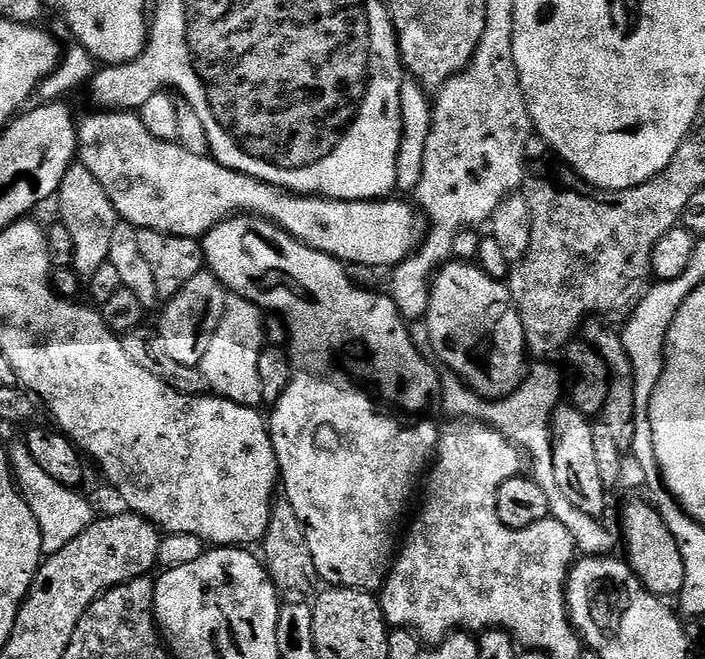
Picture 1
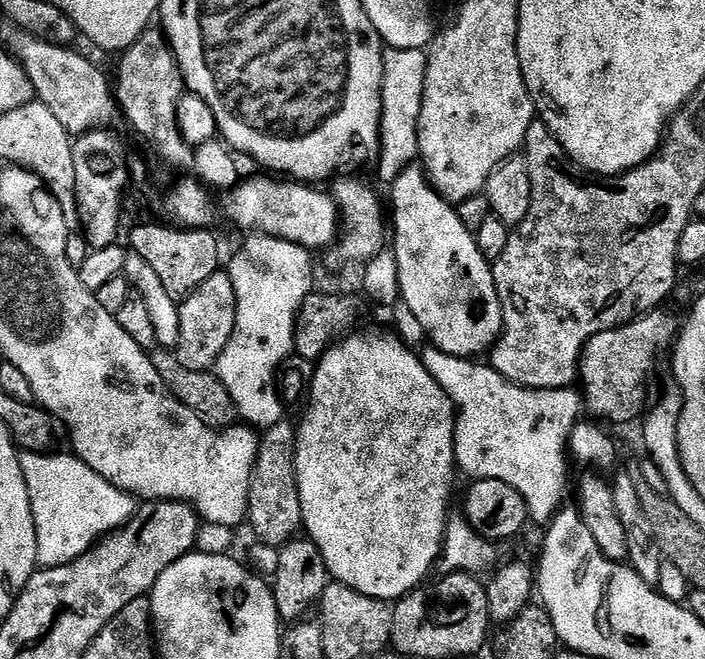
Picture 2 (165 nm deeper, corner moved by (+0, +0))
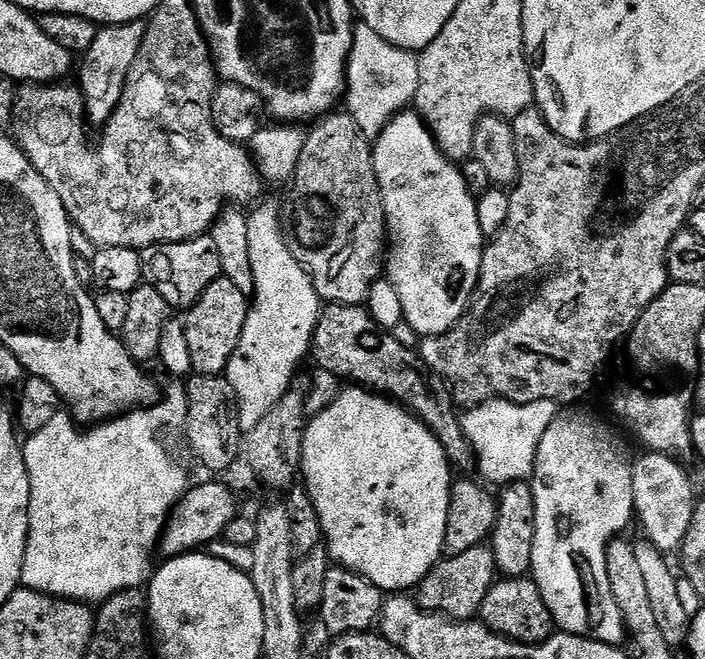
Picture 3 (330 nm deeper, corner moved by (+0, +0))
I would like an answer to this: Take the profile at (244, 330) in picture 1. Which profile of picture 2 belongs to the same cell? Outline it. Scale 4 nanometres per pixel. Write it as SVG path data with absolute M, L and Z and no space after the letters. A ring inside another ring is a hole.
M252 234L240 248L240 253L226 264L230 282L234 282L236 295L236 321L230 338L224 343L222 354L215 366L216 377L230 390L230 398L236 407L236 415L245 425L256 430L273 428L277 422L285 419L285 405L276 393L276 371L280 363L294 352L294 330L296 316L302 302L314 290L312 284L312 256L309 249L294 242L286 242L277 236Z

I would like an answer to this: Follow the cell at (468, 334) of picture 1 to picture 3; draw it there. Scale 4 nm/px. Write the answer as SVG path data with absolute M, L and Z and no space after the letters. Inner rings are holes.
M415 110L399 112L385 126L372 144L372 161L384 207L386 279L393 284L402 302L403 323L409 324L420 338L444 336L463 318L480 281L486 238L478 226L477 197L470 194L463 171L436 145L431 130Z

